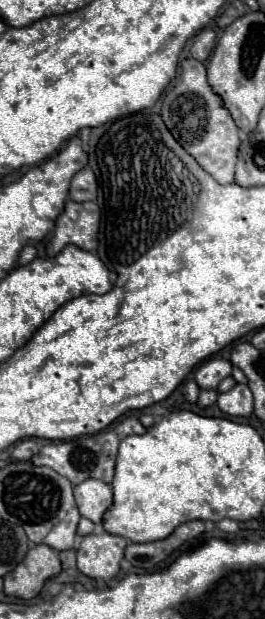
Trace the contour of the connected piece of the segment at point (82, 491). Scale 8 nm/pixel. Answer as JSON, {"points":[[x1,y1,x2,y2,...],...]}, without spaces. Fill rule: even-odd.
{"points":[[85,480,73,488,79,512,101,526,105,522,107,510,113,506,113,490,101,480]]}

